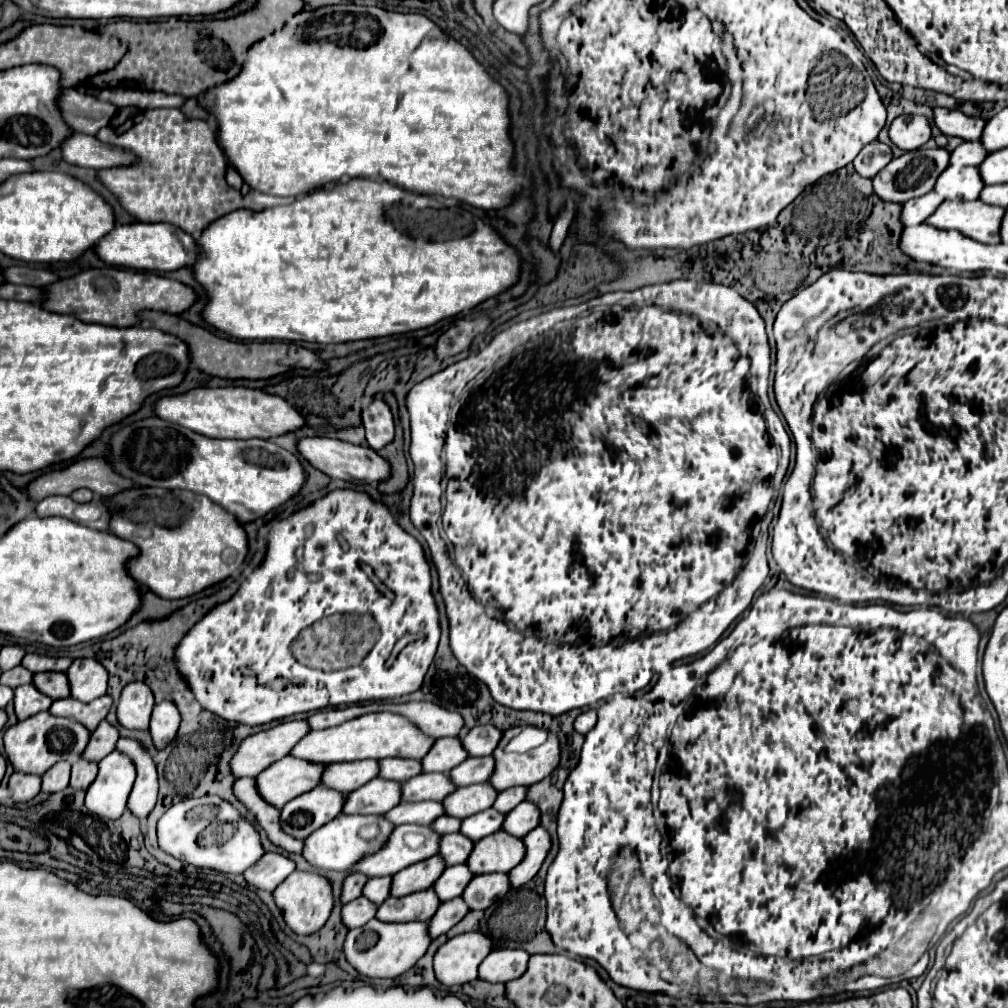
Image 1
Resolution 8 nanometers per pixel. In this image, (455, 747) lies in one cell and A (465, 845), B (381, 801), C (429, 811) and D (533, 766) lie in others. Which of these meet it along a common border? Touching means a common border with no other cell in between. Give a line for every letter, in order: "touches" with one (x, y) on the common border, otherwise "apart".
A: apart
B: apart
C: apart
D: apart

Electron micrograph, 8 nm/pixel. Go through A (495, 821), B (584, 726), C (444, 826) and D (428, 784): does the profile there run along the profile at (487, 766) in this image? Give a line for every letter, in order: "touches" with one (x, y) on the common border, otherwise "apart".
A: apart
B: apart
C: apart
D: touches (452, 779)

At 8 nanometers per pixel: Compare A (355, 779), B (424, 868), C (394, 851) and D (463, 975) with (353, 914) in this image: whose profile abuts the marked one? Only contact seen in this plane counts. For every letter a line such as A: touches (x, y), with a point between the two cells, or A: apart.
A: apart
B: apart
C: apart
D: apart

